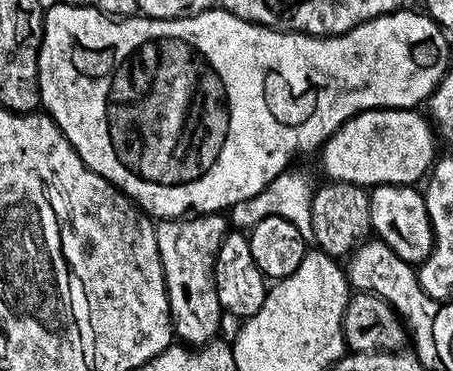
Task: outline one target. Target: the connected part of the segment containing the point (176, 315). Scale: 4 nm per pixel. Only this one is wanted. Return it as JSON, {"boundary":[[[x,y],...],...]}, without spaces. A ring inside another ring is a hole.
{"boundary":[[[216,212],[165,218],[156,225],[159,258],[169,299],[173,335],[186,346],[208,344],[221,328],[223,309],[215,286],[215,262],[227,231],[227,220]]]}

